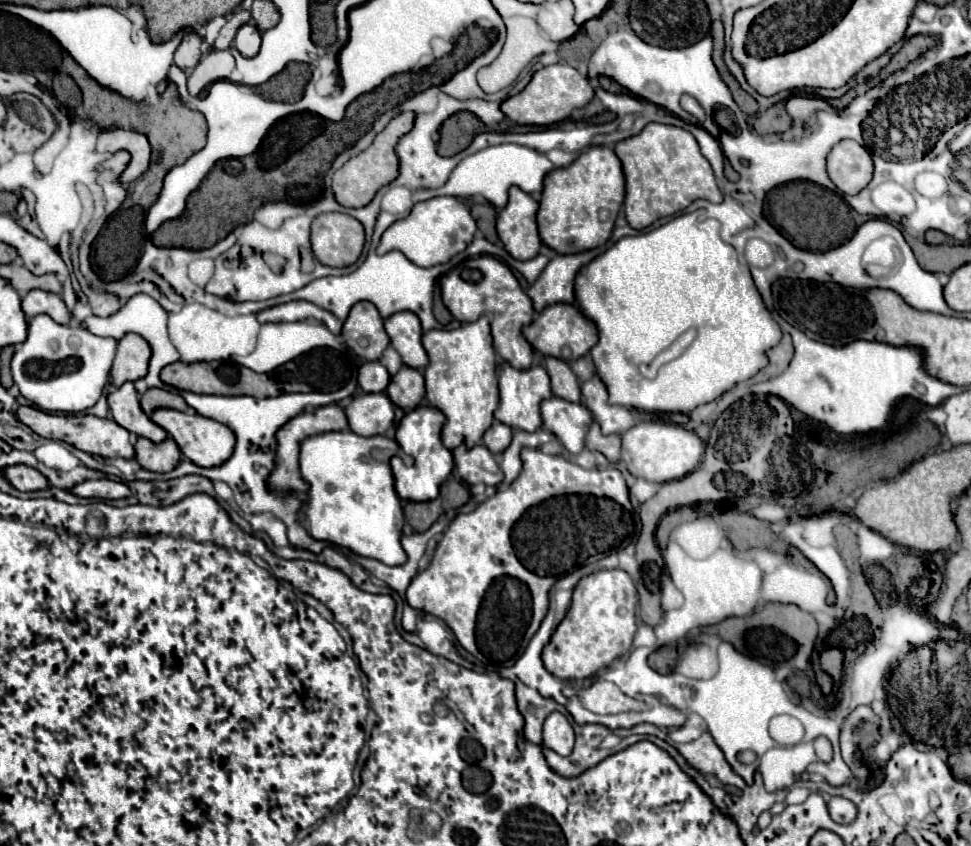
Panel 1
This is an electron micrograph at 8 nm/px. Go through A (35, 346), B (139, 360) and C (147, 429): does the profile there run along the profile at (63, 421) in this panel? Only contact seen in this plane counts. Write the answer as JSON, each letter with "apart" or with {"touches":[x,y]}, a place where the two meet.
{"A":{"touches":[56,412]},"B":"apart","C":{"touches":[119,425]}}

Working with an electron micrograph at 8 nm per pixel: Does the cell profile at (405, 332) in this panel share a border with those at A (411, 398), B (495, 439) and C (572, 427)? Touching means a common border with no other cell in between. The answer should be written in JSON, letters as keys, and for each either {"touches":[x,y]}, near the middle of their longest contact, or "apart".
{"A":{"touches":[413,367]},"B":"apart","C":"apart"}

